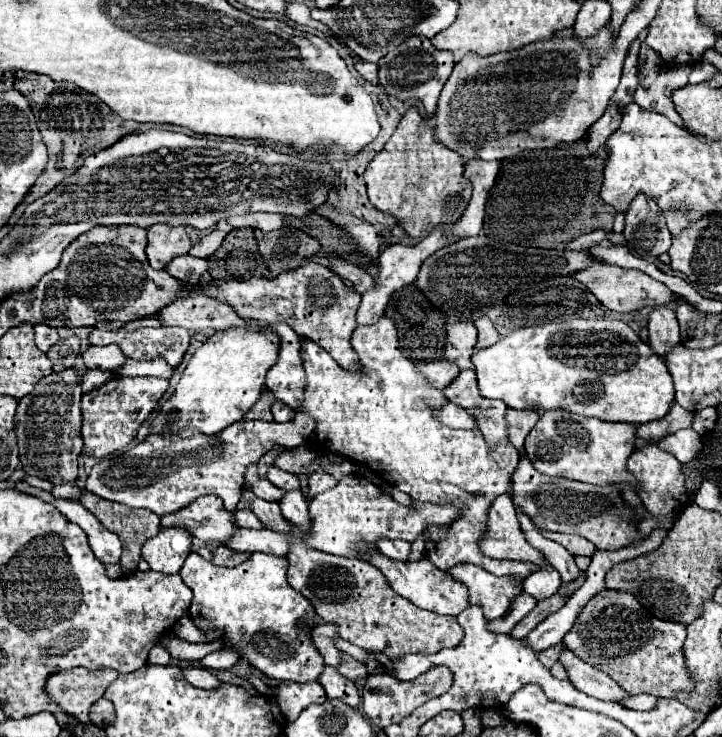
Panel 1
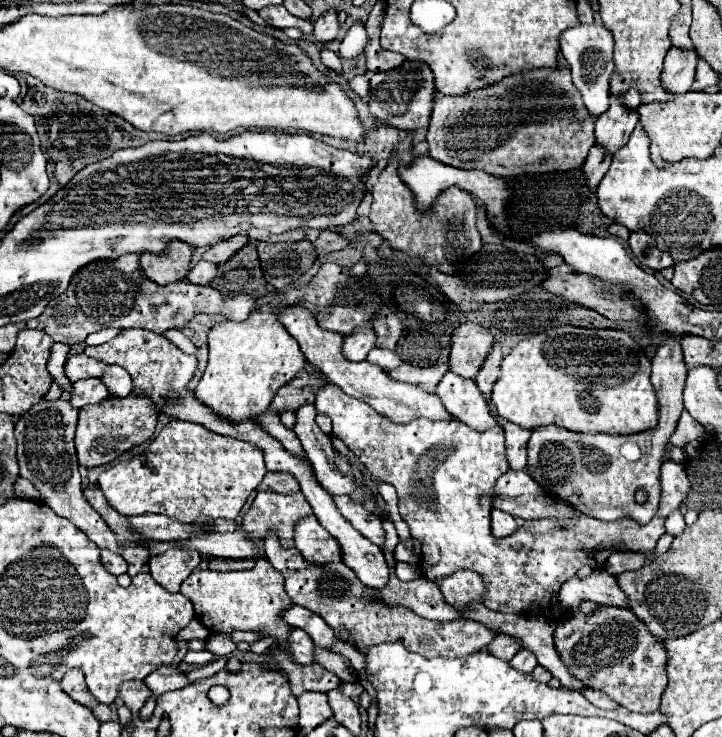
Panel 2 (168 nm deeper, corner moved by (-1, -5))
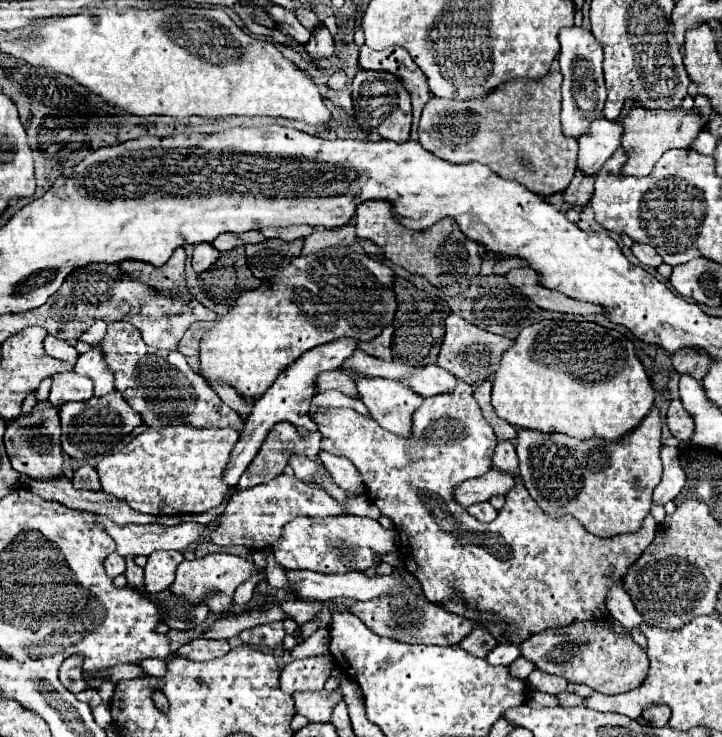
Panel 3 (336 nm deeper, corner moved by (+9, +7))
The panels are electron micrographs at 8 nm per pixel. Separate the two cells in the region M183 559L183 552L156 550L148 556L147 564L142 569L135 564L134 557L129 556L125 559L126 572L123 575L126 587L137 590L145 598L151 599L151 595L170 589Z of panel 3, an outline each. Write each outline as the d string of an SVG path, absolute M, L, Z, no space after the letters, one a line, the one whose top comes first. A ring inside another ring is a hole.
M176 550L153 552L144 566L144 590L153 595L170 589L176 577L176 570L183 559L183 552Z
M129 556L125 559L126 572L123 577L126 581L126 587L140 592L142 596L151 599L150 593L144 590L144 569L137 566L134 562L134 557Z

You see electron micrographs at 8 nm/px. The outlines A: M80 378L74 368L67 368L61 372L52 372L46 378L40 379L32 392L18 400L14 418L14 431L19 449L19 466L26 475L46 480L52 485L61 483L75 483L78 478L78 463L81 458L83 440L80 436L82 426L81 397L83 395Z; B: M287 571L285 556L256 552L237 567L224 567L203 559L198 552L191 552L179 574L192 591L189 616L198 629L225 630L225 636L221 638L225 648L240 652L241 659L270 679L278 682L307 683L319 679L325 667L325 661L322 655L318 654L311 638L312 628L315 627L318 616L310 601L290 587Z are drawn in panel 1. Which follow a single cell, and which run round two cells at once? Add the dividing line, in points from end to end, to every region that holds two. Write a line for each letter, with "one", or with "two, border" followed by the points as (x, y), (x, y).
A: one
B: one

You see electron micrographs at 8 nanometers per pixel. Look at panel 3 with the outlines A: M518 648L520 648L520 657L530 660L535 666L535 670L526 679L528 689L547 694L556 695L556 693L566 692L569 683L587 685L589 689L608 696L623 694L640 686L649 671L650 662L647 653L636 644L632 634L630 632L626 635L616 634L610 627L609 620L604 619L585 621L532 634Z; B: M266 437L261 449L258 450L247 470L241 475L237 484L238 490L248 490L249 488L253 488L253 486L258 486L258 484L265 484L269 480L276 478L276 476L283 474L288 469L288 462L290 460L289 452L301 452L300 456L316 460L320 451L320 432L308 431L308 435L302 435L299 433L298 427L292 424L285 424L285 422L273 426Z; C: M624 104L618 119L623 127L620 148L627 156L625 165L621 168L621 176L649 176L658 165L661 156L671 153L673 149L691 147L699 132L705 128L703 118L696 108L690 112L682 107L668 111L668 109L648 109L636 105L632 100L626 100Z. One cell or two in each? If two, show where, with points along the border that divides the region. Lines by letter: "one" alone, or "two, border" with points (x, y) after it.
A: two, border (535, 669), (538, 668), (564, 677), (570, 682)
B: one
C: one

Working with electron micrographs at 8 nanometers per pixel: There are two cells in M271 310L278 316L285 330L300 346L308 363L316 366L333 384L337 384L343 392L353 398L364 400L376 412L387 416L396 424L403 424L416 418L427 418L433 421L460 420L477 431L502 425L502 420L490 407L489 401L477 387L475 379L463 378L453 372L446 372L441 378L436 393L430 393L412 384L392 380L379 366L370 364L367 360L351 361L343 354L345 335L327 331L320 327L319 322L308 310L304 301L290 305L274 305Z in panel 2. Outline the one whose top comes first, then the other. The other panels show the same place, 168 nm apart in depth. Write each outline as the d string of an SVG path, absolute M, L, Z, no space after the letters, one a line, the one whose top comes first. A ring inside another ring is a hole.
M304 301L290 305L274 305L271 310L278 316L285 330L300 346L308 363L316 366L323 372L333 384L337 384L343 392L353 398L364 400L376 412L387 416L396 424L403 424L416 418L427 418L433 421L454 420L454 416L443 407L439 396L430 393L412 384L392 380L388 373L385 373L379 366L370 364L367 360L351 361L343 354L343 343L345 335L338 335L338 332L327 331L320 327L319 322L308 310Z
M446 372L436 388L436 396L454 419L464 422L469 428L484 432L502 425L502 420L490 407L475 379Z

